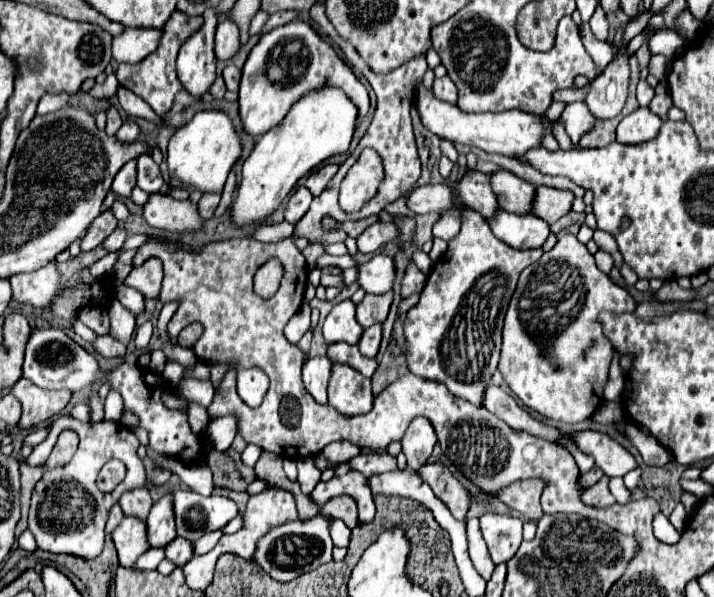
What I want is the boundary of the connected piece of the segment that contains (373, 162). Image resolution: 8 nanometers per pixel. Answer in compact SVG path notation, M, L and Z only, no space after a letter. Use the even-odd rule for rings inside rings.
M363 149L355 165L345 175L341 189L339 189L339 205L347 213L361 211L365 203L375 197L379 183L383 181L383 161L379 159L377 151Z

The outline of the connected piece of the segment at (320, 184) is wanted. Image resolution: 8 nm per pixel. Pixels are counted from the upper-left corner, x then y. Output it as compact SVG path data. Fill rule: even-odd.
M337 163L323 165L319 171L313 171L313 173L307 177L305 187L307 187L313 195L319 195L319 193L327 187L327 183L329 183L329 179L335 175L335 171L337 171Z

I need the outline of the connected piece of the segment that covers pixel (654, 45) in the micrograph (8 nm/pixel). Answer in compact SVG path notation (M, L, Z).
M663 29L663 31L657 31L655 37L649 39L649 49L651 53L663 53L665 57L673 59L675 55L679 55L685 47L685 41L675 35L671 29Z

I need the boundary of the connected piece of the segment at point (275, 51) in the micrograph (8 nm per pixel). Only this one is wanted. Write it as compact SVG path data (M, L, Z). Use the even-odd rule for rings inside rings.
M291 21L287 25L275 27L265 33L259 43L251 49L241 77L239 87L239 117L243 129L251 137L259 137L279 125L283 117L289 113L293 103L297 103L303 95L323 89L323 87L339 87L345 95L355 101L359 111L359 121L369 111L369 93L351 67L335 53L335 49L325 43L307 23Z

